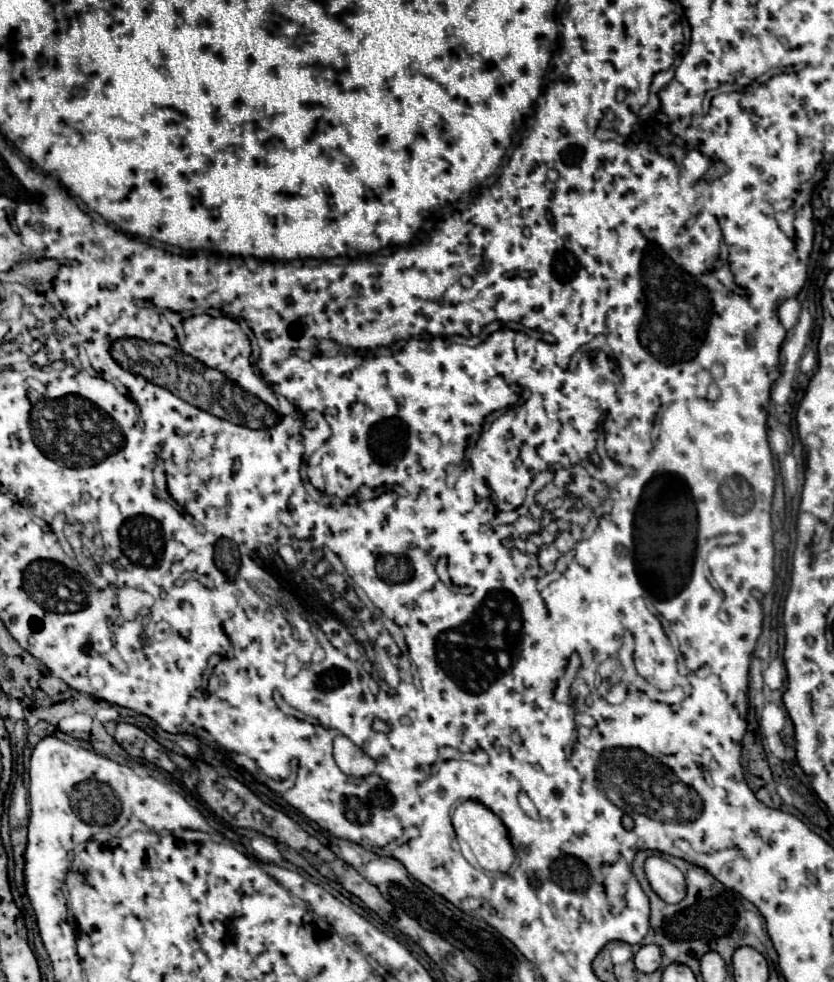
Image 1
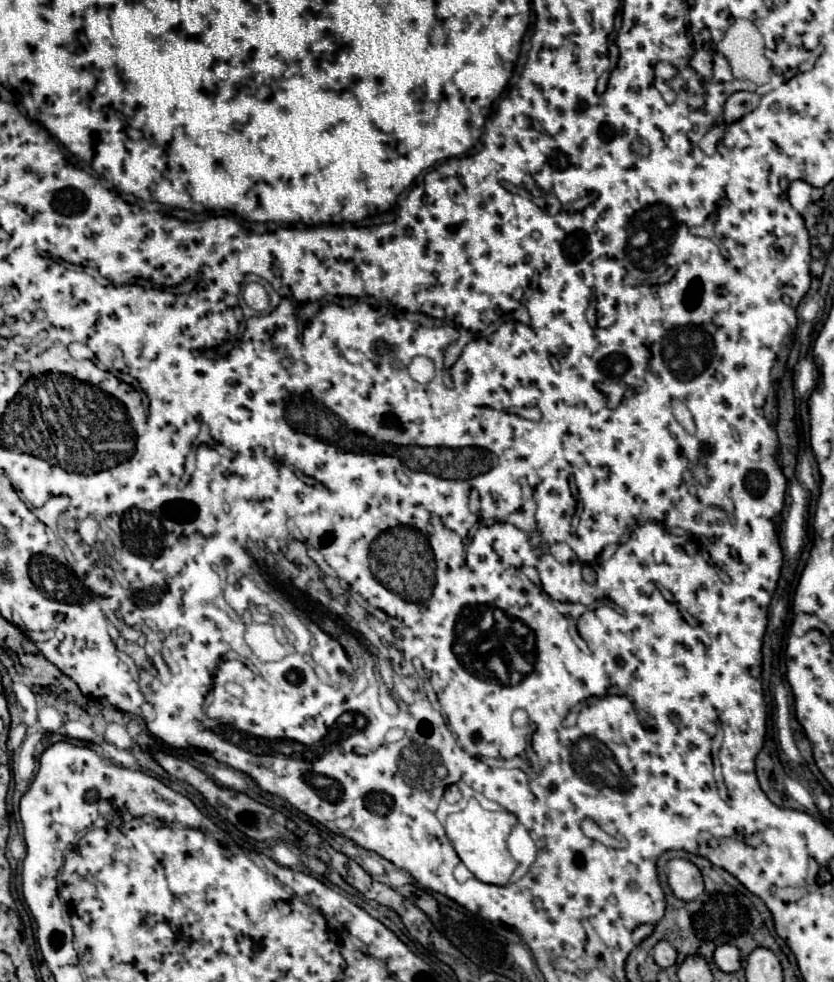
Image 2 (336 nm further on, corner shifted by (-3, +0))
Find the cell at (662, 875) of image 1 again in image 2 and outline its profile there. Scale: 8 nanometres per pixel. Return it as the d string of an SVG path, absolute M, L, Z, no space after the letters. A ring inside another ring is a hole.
M688 859L668 861L668 885L674 891L674 895L682 901L694 901L704 891L700 871Z

